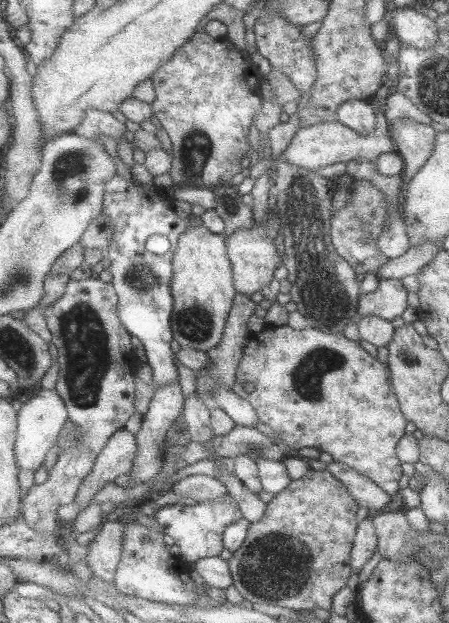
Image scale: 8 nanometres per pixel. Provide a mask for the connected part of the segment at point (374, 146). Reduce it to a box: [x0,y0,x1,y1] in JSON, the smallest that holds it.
[282,111,397,172]

